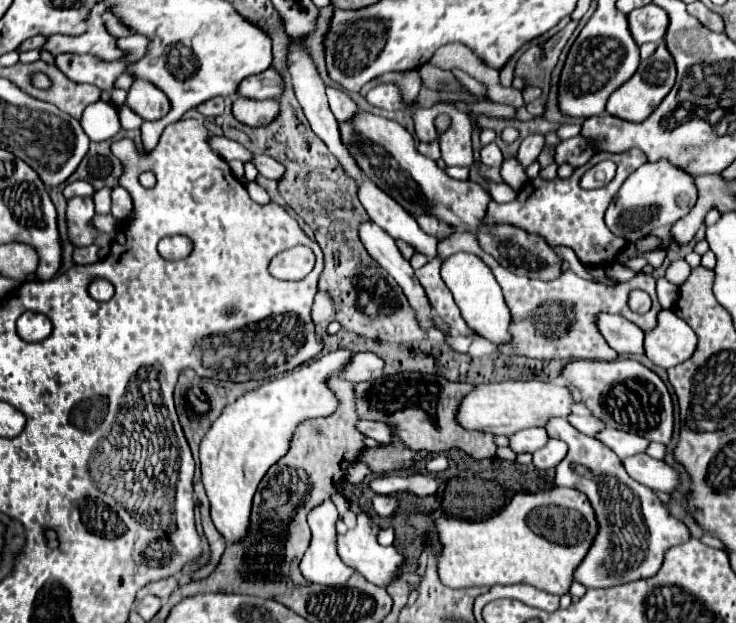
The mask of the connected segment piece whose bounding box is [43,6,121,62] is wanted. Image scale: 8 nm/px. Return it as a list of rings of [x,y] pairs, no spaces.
[[[97,6],[87,22],[87,32],[77,36],[77,38],[69,38],[69,36],[49,36],[47,44],[43,46],[45,50],[49,50],[53,56],[61,54],[61,52],[73,52],[73,54],[93,54],[93,56],[101,56],[101,58],[109,58],[109,62],[113,58],[121,58],[121,50],[117,52],[115,46],[115,38],[105,30],[103,22],[101,22],[101,6]]]

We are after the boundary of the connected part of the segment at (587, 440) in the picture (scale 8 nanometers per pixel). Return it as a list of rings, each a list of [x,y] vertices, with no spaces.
[[[553,418],[545,430],[549,436],[565,440],[569,446],[567,456],[557,466],[555,484],[577,488],[587,494],[589,502],[593,502],[597,520],[601,522],[601,534],[597,534],[585,562],[577,568],[575,580],[587,588],[611,588],[653,576],[661,568],[665,550],[691,538],[689,528],[669,514],[653,490],[641,486],[627,474],[621,458],[609,446],[597,438],[581,434],[567,422],[567,418]]]

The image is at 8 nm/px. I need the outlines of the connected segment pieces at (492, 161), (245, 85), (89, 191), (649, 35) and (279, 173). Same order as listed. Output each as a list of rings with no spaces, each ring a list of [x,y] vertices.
[[[491,142],[491,144],[487,144],[487,146],[481,148],[481,162],[483,162],[485,166],[501,168],[501,164],[503,164],[503,154],[501,154],[501,150],[499,150],[499,146],[497,146],[495,142]]]
[[[269,68],[253,78],[245,78],[239,86],[239,94],[243,98],[253,98],[253,100],[267,100],[267,98],[279,98],[283,94],[285,82],[279,74],[279,70]]]
[[[79,180],[79,182],[71,182],[65,190],[63,190],[63,194],[65,194],[65,198],[73,198],[73,196],[93,196],[93,186],[91,184],[87,184],[87,182],[83,182],[83,180]]]
[[[647,4],[629,14],[629,28],[637,44],[659,42],[669,26],[669,16],[655,4]]]
[[[255,154],[253,164],[257,166],[259,174],[263,174],[265,178],[271,178],[271,180],[281,180],[281,178],[283,178],[283,174],[285,174],[285,166],[283,166],[283,164],[279,164],[277,160],[273,160],[271,156]]]

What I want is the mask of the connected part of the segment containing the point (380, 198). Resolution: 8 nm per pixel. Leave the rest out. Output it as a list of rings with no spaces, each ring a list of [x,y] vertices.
[[[367,178],[359,184],[359,200],[369,218],[377,222],[391,238],[401,238],[403,242],[415,246],[417,252],[433,258],[433,254],[437,252],[437,238],[427,236],[423,230],[419,230],[415,218]]]

